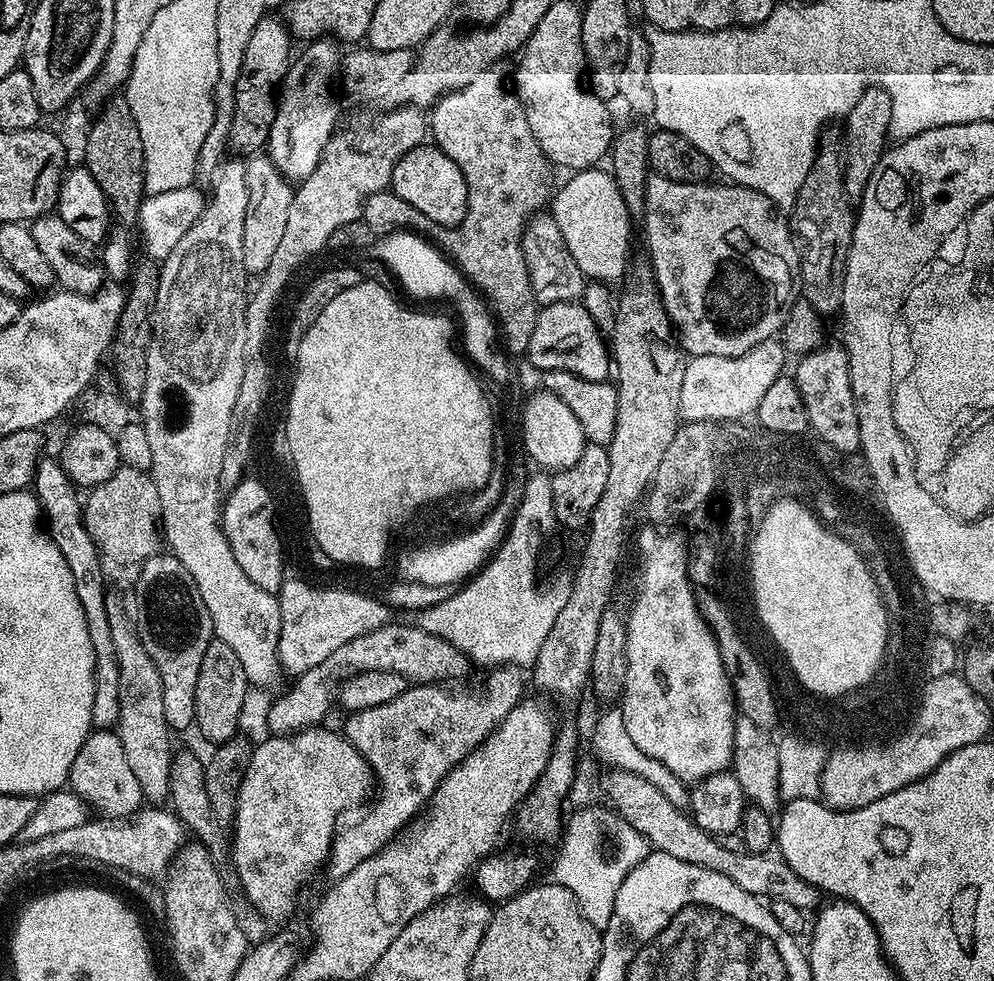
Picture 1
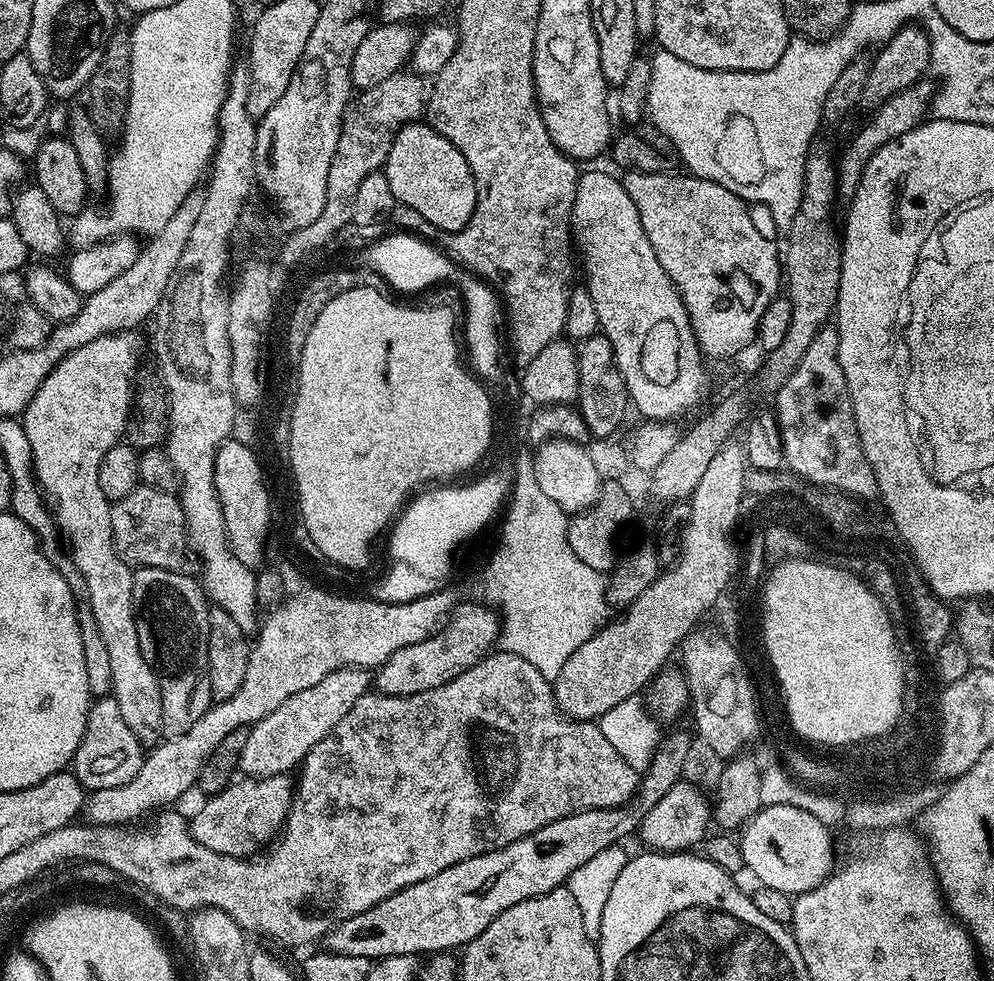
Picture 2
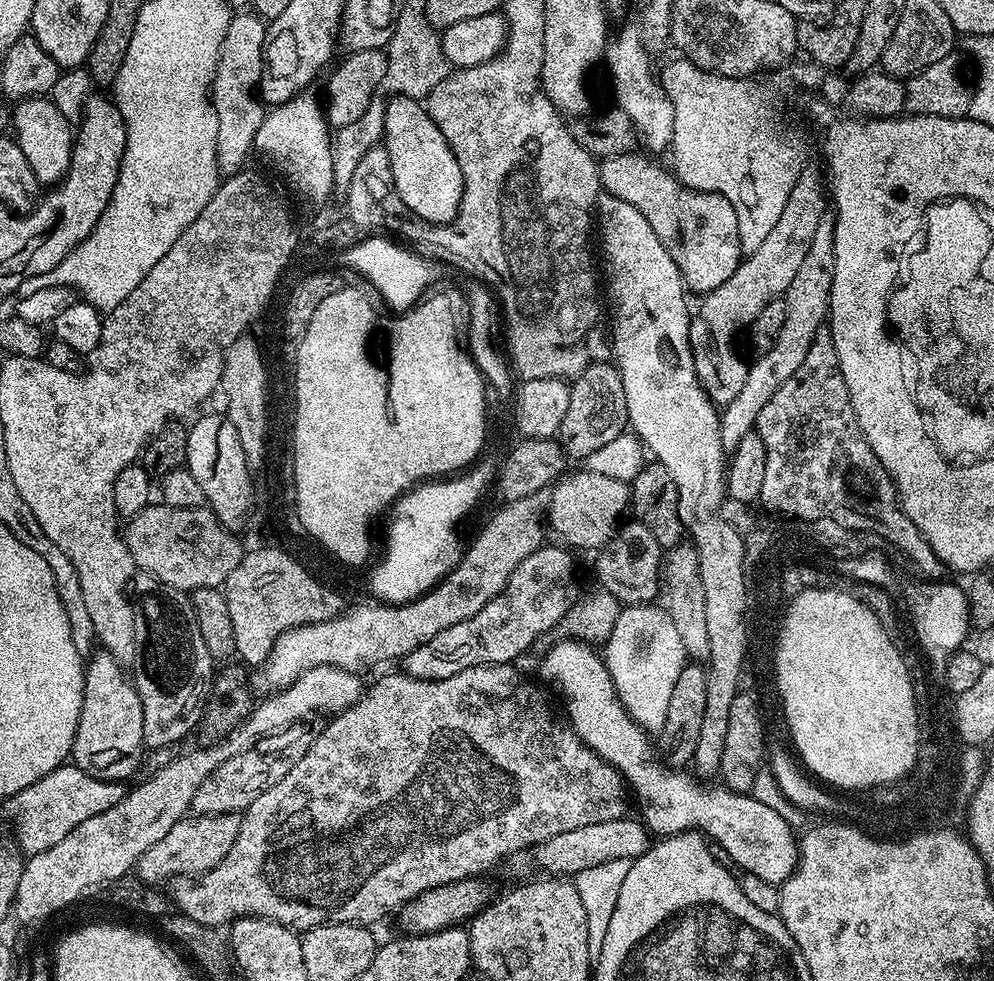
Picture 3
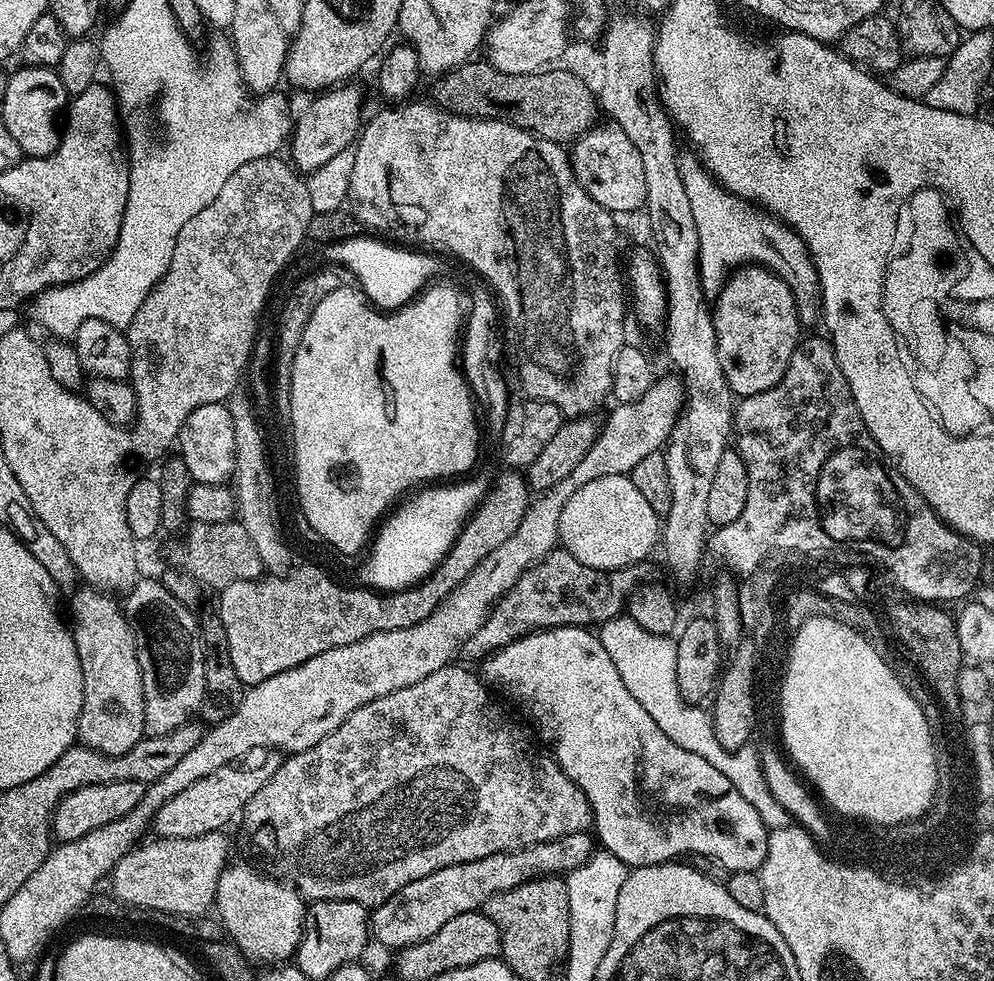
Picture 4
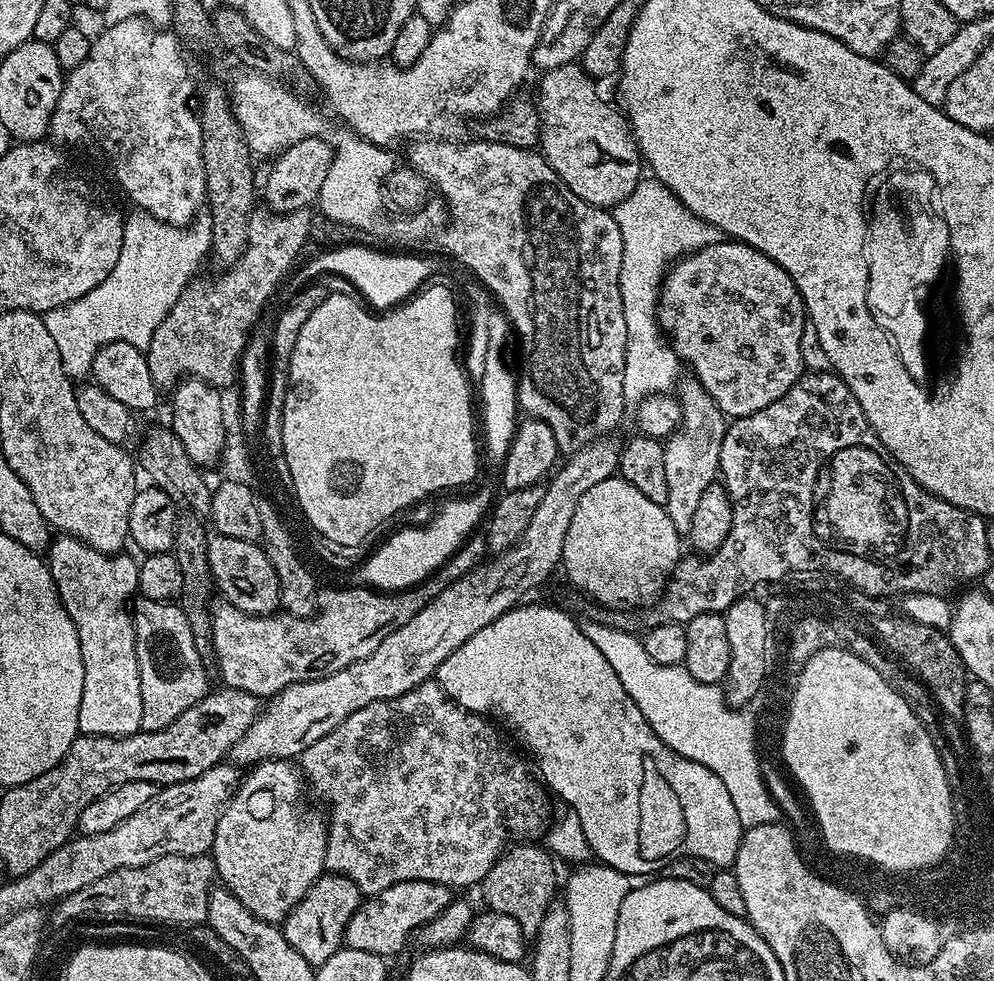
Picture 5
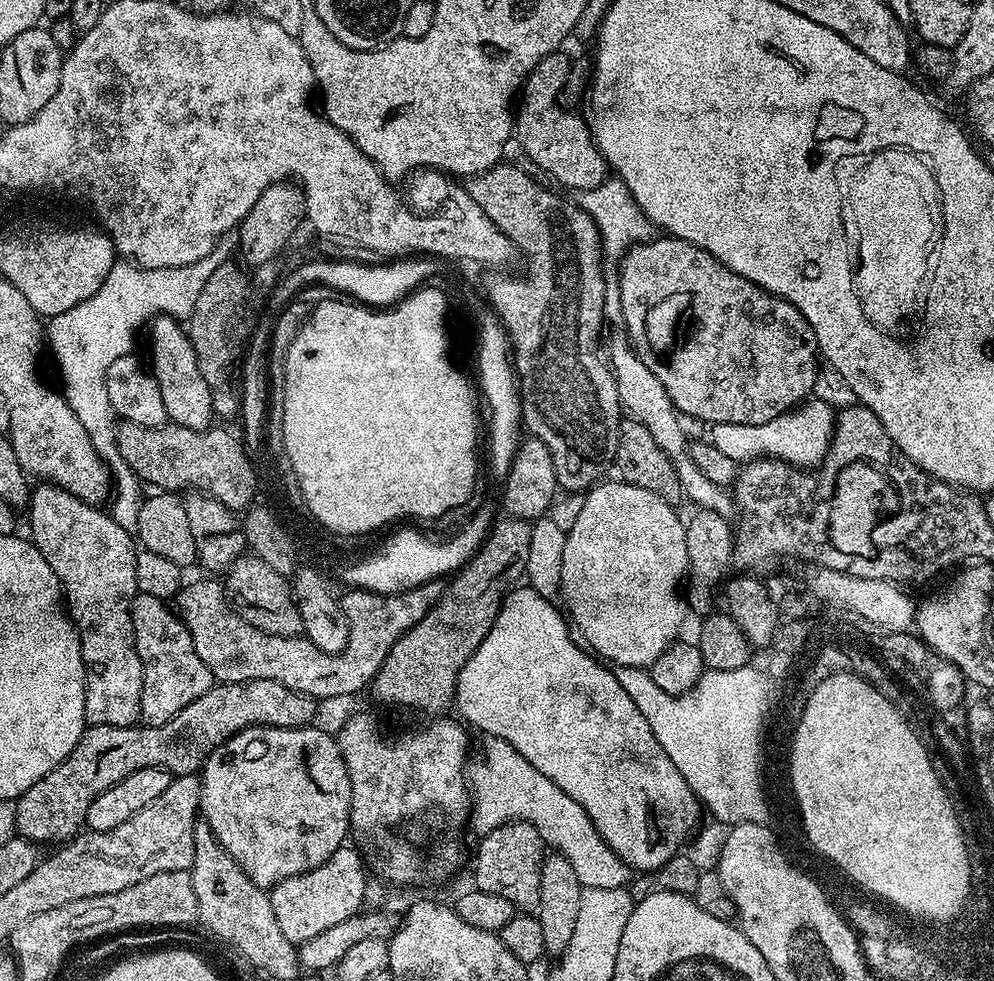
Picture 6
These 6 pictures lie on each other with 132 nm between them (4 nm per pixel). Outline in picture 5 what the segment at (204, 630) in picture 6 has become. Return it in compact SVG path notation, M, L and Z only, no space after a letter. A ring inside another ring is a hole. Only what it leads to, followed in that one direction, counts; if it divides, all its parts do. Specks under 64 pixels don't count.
M216 598L212 601L212 645L216 651L214 664L220 667L220 676L224 679L221 680L223 687L242 690L246 694L254 694L258 698L271 698L298 682L310 682L318 678L326 678L338 670L346 670L346 666L374 654L374 650L378 650L378 646L382 646L382 641L385 638L390 638L390 634L386 632L384 626L362 626L362 620L346 620L346 616L340 616L340 608L326 608L326 610L318 608L317 612L309 617L291 616L289 612L283 610L277 610L266 616L251 616L242 610L238 610L238 606L234 606L226 599Z

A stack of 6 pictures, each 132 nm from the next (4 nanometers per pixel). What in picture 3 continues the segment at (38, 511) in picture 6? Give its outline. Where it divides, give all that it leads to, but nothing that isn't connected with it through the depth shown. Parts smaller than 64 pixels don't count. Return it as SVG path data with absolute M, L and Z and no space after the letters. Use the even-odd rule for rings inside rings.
M97 650L87 657L86 667L84 669L84 693L82 694L82 710L78 718L78 730L74 734L74 742L72 743L71 763L82 769L86 774L90 774L99 780L119 780L127 781L127 776L132 776L136 772L136 767L140 764L140 759L146 756L144 747L144 739L142 738L142 702L136 693L136 685L130 679L129 673L126 671L125 665L120 664L109 652Z

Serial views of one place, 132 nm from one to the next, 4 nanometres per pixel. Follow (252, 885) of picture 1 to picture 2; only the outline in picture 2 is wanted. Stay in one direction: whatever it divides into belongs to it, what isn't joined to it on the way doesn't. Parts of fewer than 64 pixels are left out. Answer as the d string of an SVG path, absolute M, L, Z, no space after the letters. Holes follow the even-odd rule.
M288 774L237 779L216 796L207 797L205 804L190 816L192 837L202 846L227 856L255 856L283 828L293 795L294 780Z

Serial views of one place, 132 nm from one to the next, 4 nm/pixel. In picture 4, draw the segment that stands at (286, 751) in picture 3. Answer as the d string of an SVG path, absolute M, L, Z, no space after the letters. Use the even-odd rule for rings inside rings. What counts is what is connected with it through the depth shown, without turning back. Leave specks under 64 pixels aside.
M255 748L234 764L222 766L222 770L214 770L214 774L206 774L206 778L198 778L194 786L186 786L182 794L174 794L170 802L166 802L156 812L154 832L157 837L166 838L198 838L198 834L210 834L227 829L232 819L243 813L244 807L274 778L274 770L278 770L282 756L275 748Z

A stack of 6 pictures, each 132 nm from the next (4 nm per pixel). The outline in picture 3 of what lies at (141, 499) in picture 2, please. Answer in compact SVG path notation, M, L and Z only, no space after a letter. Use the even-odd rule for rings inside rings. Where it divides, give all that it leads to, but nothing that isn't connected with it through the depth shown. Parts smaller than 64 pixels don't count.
M163 502L149 503L147 508L127 521L122 535L130 550L130 558L134 558L137 569L143 575L152 576L166 586L174 586L189 594L199 588L220 588L226 578L230 578L230 570L238 566L245 553L245 549L240 548L239 542L236 541L237 533L225 528L224 523L207 506L175 508Z

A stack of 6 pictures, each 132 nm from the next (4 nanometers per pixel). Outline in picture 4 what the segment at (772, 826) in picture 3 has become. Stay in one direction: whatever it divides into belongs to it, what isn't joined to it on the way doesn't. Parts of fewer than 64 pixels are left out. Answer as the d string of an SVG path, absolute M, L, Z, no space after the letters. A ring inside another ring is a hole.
M543 628L540 632L523 636L520 640L510 642L492 655L484 657L482 667L484 667L484 672L482 671L484 683L493 689L501 688L532 719L532 724L540 731L541 738L552 743L550 752L555 756L558 766L562 766L566 775L586 794L592 807L594 836L603 851L614 854L614 858L627 864L629 869L644 869L651 864L664 866L667 865L664 864L667 860L672 860L675 856L687 857L689 854L709 856L728 868L730 873L756 872L762 866L770 829L762 822L758 810L754 810L754 806L750 806L750 802L746 802L746 798L742 798L742 794L734 790L734 782L730 782L730 778L726 778L722 770L710 766L710 762L706 762L706 758L702 758L698 753L682 750L682 746L678 746L670 738L666 738L662 730L658 730L654 718L650 718L650 714L646 714L646 710L635 700L634 694L626 690L626 682L622 682L622 674L618 674L618 666L614 666L614 658L606 654L606 646L602 646L599 635L595 631L588 628Z

